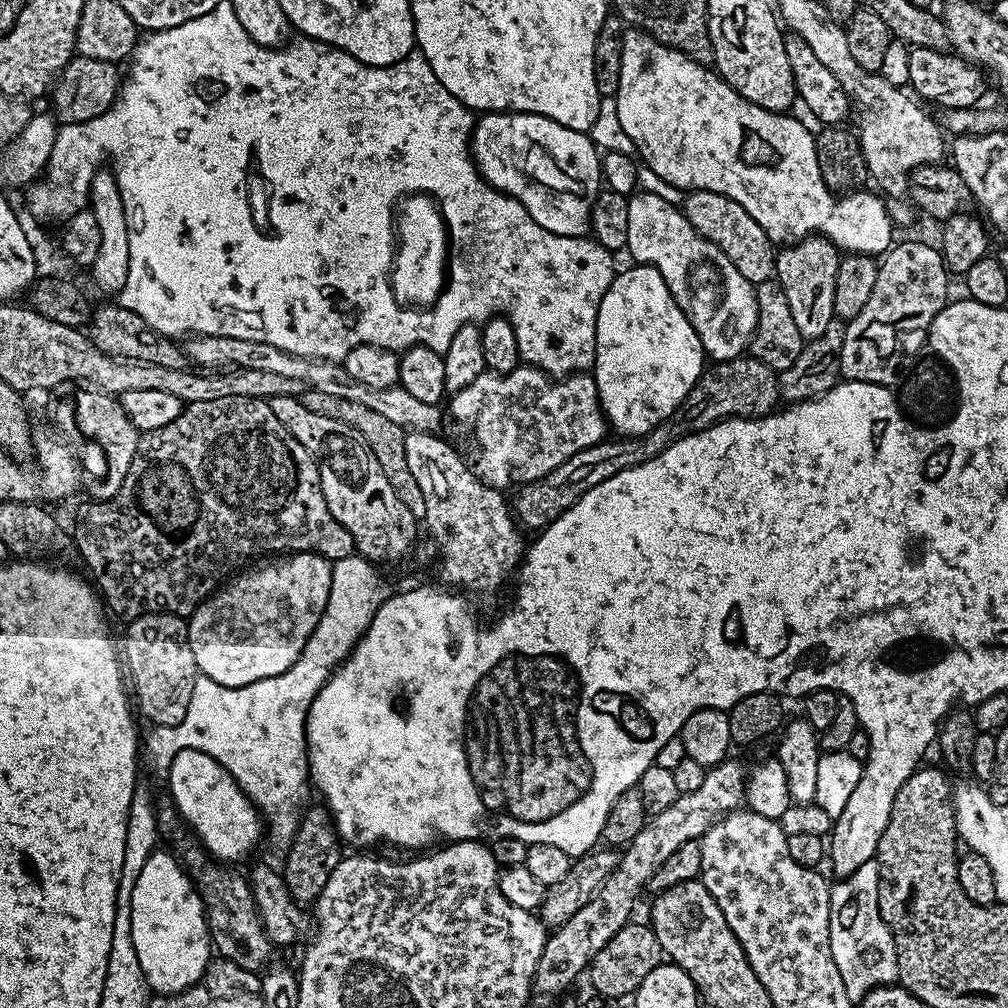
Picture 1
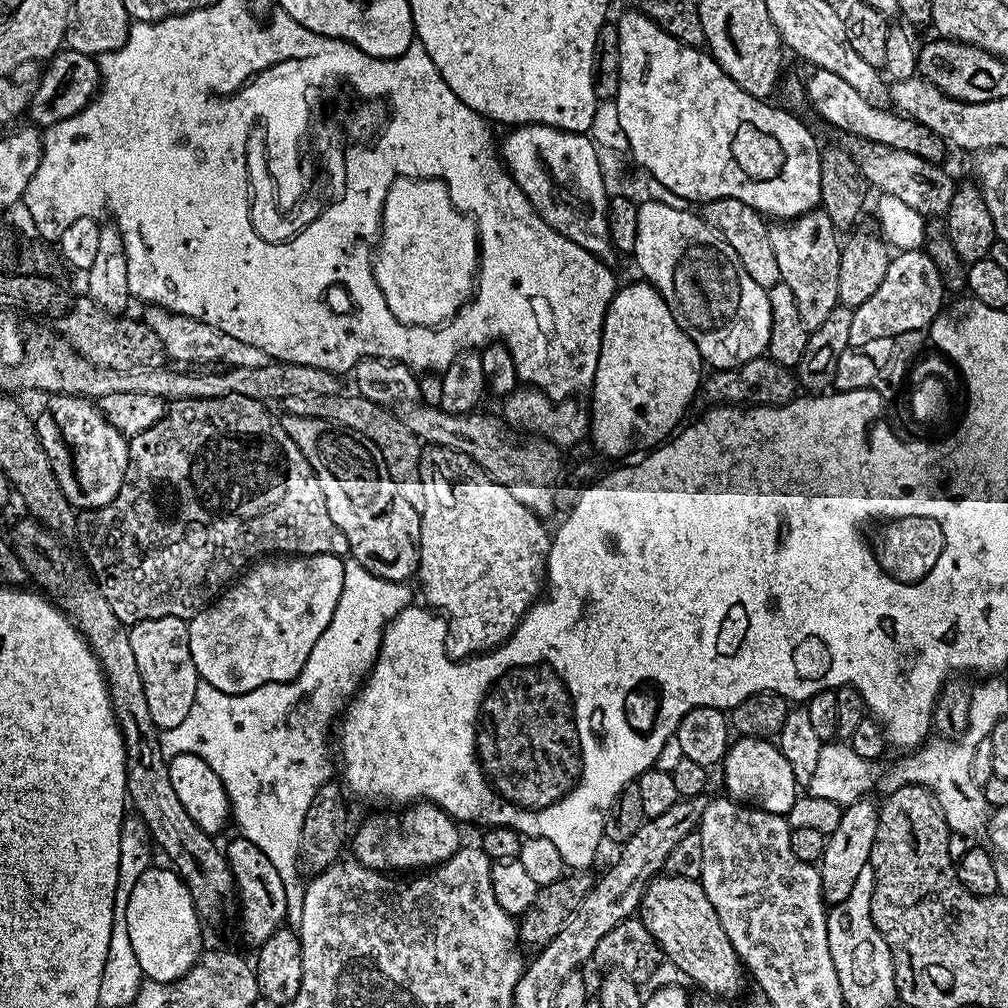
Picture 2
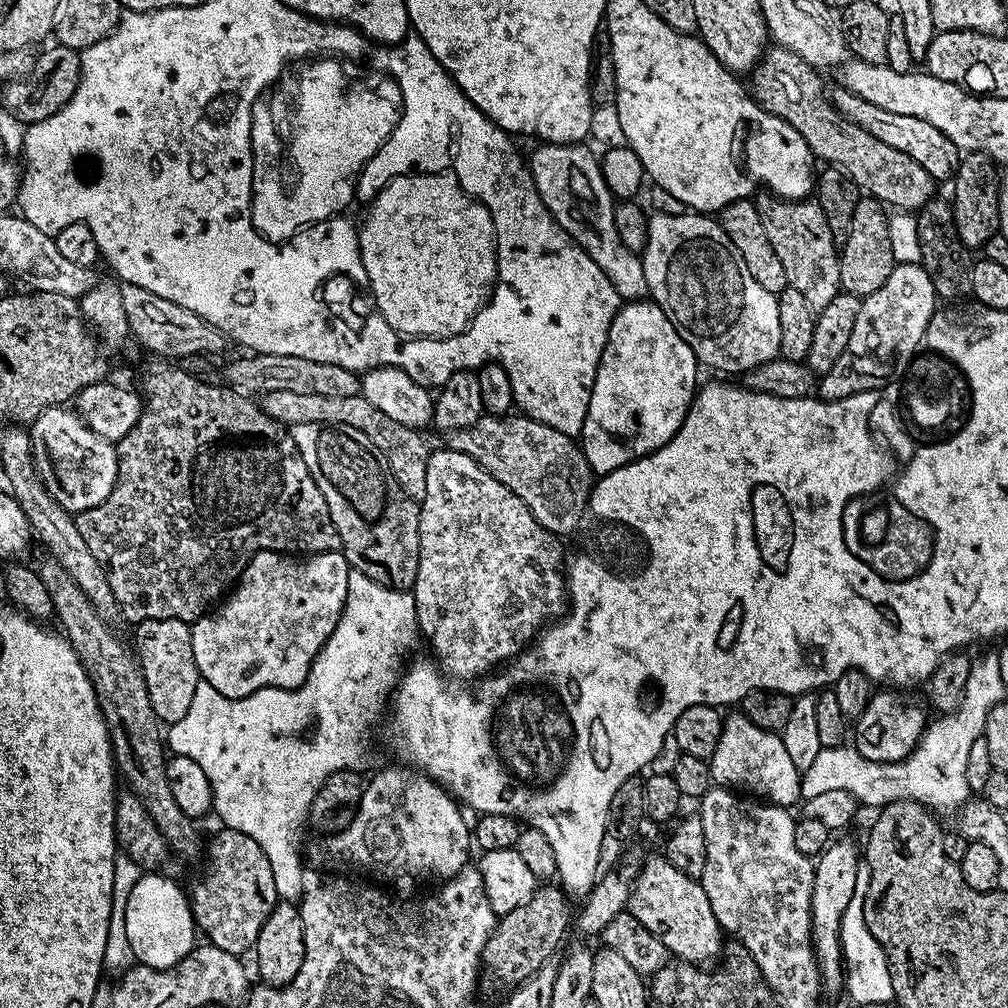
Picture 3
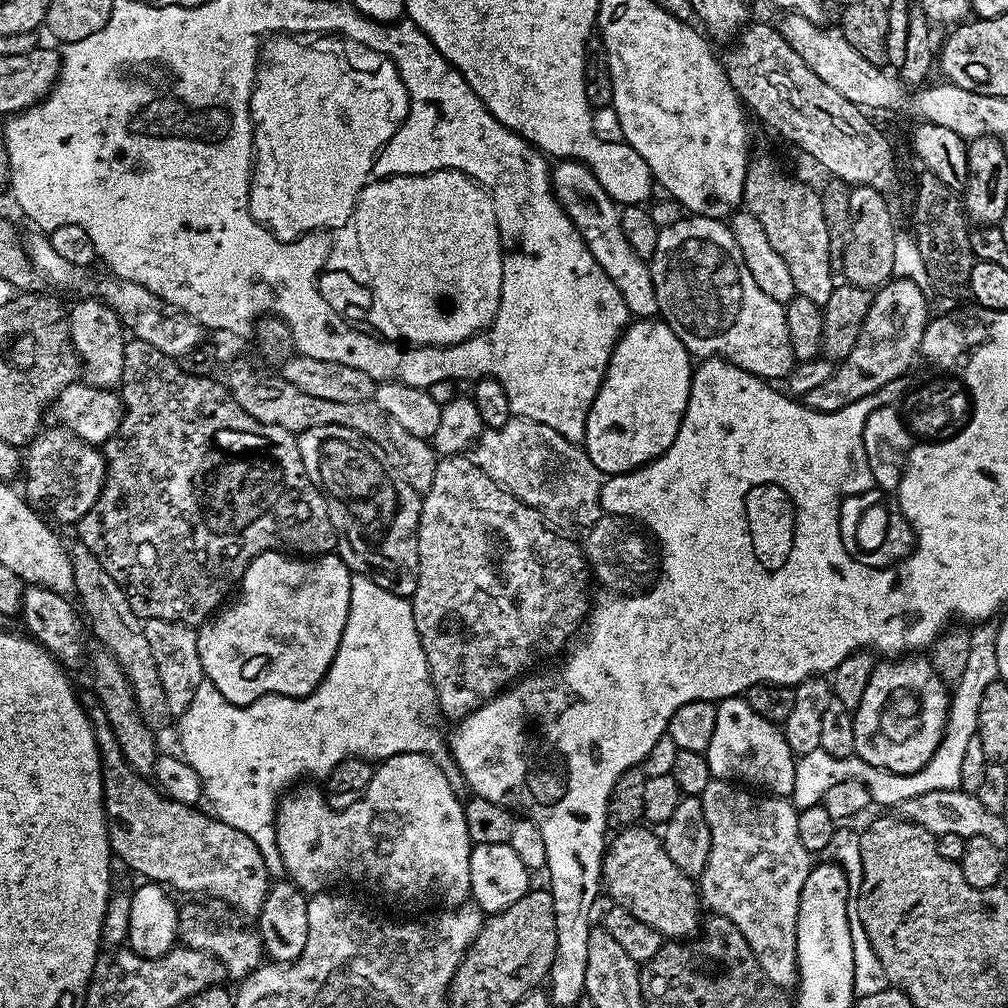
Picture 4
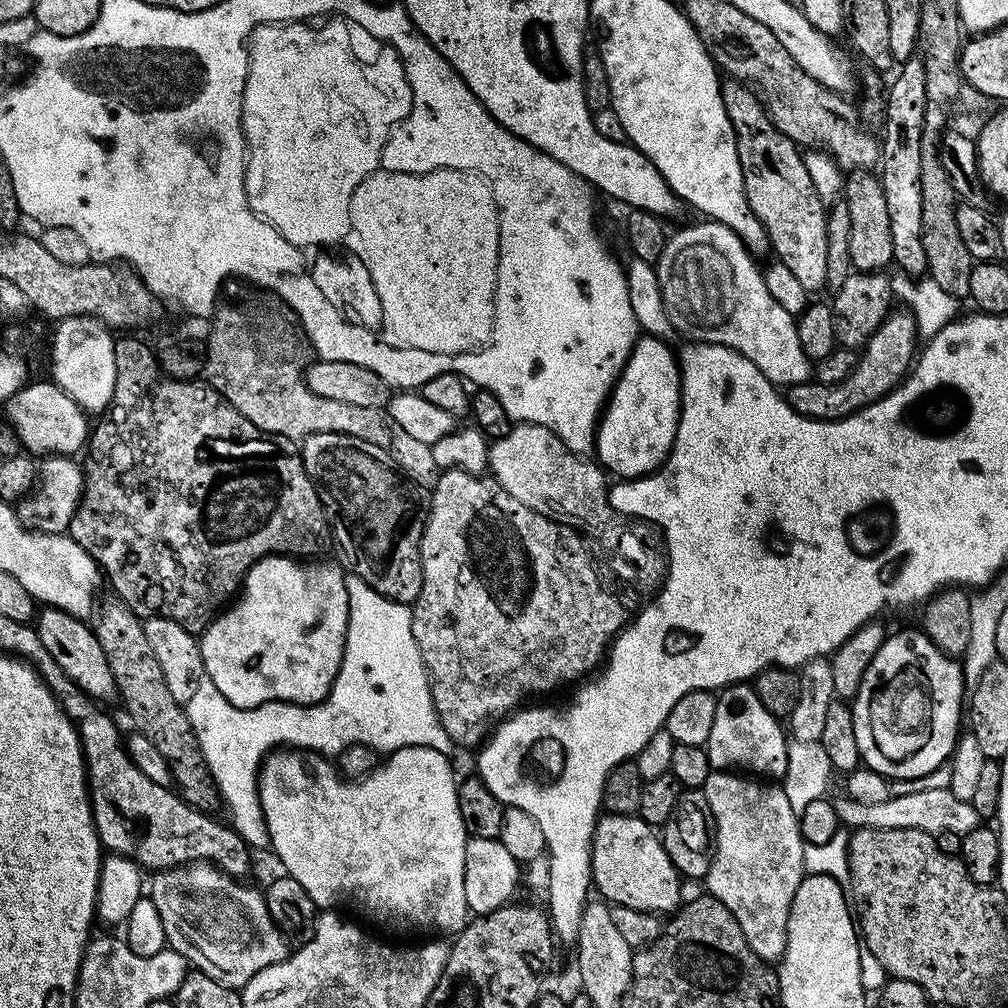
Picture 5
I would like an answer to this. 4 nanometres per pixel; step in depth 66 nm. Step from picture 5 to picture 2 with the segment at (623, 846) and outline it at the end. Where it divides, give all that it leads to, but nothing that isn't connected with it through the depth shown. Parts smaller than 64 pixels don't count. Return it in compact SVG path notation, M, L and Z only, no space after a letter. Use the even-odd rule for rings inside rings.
M661 874L653 878L640 900L638 916L643 920L646 930L654 934L667 963L669 960L682 975L689 976L698 987L704 988L700 990L721 998L732 998L739 993L736 991L745 976L740 956L734 946L730 946L730 938L726 938L726 930L722 930L722 922L718 922L718 914L714 914L714 906L710 906L710 898L706 898L706 890L699 880L687 880L671 874Z

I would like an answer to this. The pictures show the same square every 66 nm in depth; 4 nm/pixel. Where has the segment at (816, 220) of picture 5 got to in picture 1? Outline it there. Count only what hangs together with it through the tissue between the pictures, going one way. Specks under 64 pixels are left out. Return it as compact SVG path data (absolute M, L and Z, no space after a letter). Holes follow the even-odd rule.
M819 234L789 243L776 252L774 276L786 290L790 311L798 325L798 334L802 334L805 341L816 340L826 334L826 330L836 320L834 282L838 278L840 258L841 253L836 245Z

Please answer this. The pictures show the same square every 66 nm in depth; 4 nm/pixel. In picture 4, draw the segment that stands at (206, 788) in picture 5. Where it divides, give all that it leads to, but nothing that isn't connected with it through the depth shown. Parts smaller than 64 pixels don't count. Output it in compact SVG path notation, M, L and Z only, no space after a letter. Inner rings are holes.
M76 542L70 548L72 569L74 570L74 596L84 603L83 615L86 617L87 627L100 639L103 651L109 652L122 666L130 686L134 690L134 698L138 702L140 712L146 718L153 718L159 712L165 711L162 684L158 682L158 668L154 666L154 654L150 651L150 642L146 642L144 621L130 606L122 586L106 574L102 562L94 558L94 554L86 545Z

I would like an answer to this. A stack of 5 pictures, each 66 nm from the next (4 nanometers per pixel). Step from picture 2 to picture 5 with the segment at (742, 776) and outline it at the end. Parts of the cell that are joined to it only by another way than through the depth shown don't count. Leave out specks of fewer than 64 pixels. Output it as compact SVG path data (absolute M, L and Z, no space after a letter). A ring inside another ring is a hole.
M748 682L729 684L719 689L716 705L718 710L714 713L714 726L706 745L713 769L743 770L760 778L784 777L789 737L785 725L762 706L755 687Z

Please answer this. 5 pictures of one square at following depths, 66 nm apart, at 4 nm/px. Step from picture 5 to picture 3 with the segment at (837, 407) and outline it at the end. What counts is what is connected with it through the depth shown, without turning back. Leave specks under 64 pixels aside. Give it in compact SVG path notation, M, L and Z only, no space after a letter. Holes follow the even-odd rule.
M919 262L917 264L899 264L893 267L890 278L886 278L886 282L882 286L878 286L878 290L874 290L874 294L863 297L858 310L858 322L856 328L850 334L850 342L846 342L846 350L842 350L842 355L839 356L838 362L834 362L834 366L830 366L828 372L823 373L818 380L818 396L821 400L841 400L842 398L850 398L854 394L862 394L863 392L879 393L880 388L887 386L891 380L899 381L904 373L908 371L909 364L912 363L914 357L921 351L922 345L925 343L924 335L930 326L930 318L938 311L938 297L934 290L934 285L930 282L930 275Z

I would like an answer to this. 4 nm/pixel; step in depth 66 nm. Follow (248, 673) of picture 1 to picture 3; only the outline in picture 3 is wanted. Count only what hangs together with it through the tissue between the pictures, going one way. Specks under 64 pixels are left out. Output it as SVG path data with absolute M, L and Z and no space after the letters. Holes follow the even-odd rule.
M343 551L318 552L305 555L303 558L297 558L295 555L282 552L259 552L245 566L244 573L240 575L238 583L231 589L227 599L215 610L209 611L191 625L194 662L198 666L202 679L210 686L214 686L214 690L218 690L218 694L228 696L232 700L241 700L242 697L254 694L263 688L296 688L299 684L304 684L308 677L308 672L312 669L312 663L316 661L316 655L320 653L324 643L330 638L330 634L334 634L334 630L340 621L340 615L346 602L349 571L348 560L344 557Z

